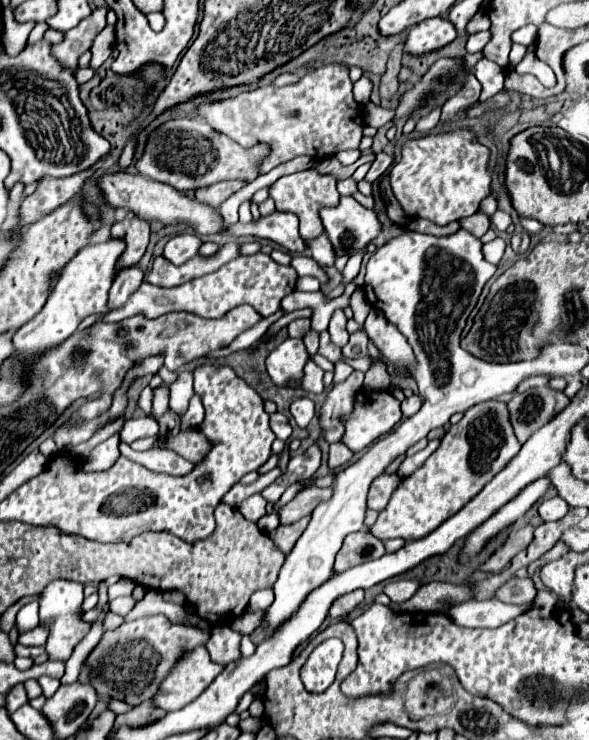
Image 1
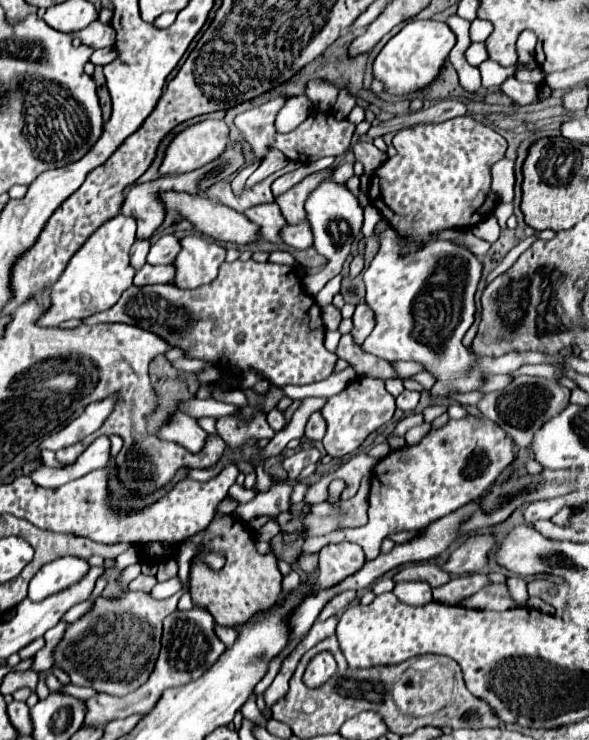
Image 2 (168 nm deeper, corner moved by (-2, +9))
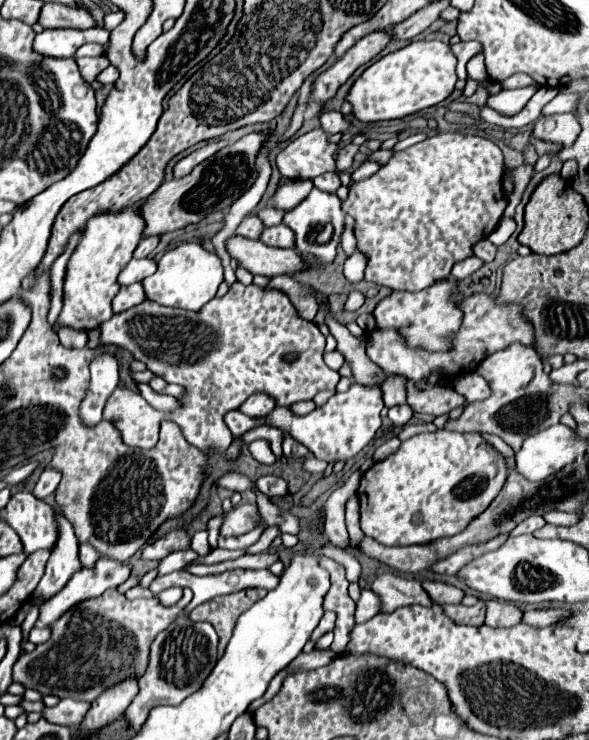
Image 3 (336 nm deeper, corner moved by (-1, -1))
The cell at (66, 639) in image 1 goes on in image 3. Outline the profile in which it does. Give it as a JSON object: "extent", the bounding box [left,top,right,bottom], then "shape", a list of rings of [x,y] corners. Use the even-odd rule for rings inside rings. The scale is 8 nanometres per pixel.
{"extent":[22,518,82,614],"shape":[[[60,518],[60,538],[56,542],[56,546],[52,548],[52,558],[48,560],[46,572],[40,580],[40,584],[36,586],[36,592],[26,600],[26,604],[22,606],[24,614],[30,612],[30,608],[36,604],[36,600],[50,600],[56,592],[60,592],[64,588],[64,584],[68,584],[68,580],[74,576],[76,570],[82,568],[80,560],[78,560],[78,538],[74,534],[72,524],[66,518]]]}

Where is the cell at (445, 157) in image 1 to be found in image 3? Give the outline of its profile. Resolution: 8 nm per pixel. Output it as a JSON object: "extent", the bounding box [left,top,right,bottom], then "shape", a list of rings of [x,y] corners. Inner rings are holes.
{"extent":[342,132,508,292],"shape":[[[444,132],[444,134],[436,134],[436,136],[430,136],[426,138],[424,142],[418,142],[402,152],[396,152],[388,164],[384,164],[376,174],[372,174],[370,178],[358,182],[358,184],[352,184],[350,186],[350,194],[346,198],[346,202],[342,204],[342,208],[354,216],[356,220],[356,240],[358,240],[358,250],[362,250],[366,256],[368,256],[368,266],[366,266],[366,272],[364,272],[364,280],[372,280],[376,284],[382,284],[386,288],[392,288],[392,290],[410,290],[410,292],[416,292],[416,290],[422,290],[430,284],[434,284],[436,280],[442,280],[442,278],[448,278],[450,276],[450,270],[452,270],[452,264],[462,260],[462,258],[468,258],[472,254],[472,244],[476,244],[478,240],[486,238],[498,224],[506,204],[508,204],[508,198],[506,198],[506,192],[502,188],[502,176],[504,176],[504,156],[502,156],[502,150],[488,138],[480,138],[480,136],[470,136],[470,134],[460,134],[460,132]]]}

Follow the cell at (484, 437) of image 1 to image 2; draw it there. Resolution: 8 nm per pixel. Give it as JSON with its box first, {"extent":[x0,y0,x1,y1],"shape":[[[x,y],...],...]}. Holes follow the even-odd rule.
{"extent":[301,416,513,562],"shape":[[[477,416],[449,420],[445,426],[429,430],[419,444],[393,450],[375,464],[369,488],[369,522],[365,526],[345,528],[327,536],[311,536],[303,542],[301,552],[313,554],[319,546],[347,540],[357,542],[363,548],[365,562],[375,560],[385,536],[427,528],[431,522],[477,500],[491,488],[503,470],[513,464],[513,460],[513,440],[495,422]]]}

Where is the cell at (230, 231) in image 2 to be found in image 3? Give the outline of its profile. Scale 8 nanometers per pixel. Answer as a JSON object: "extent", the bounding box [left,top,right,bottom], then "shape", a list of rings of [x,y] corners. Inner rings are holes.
{"extent":[226,236,304,276],"shape":[[[230,236],[226,240],[226,252],[252,274],[278,276],[294,274],[304,268],[304,262],[296,250],[272,248],[260,244],[260,240],[248,240],[244,236]]]}

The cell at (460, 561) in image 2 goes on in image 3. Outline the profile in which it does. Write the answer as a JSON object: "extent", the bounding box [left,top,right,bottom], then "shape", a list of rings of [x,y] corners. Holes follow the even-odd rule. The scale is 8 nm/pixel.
{"extent":[422,580,464,606],"shape":[[[424,580],[422,586],[430,594],[430,598],[440,606],[442,604],[456,604],[464,598],[464,590],[460,590],[458,586],[440,582],[440,580]]]}

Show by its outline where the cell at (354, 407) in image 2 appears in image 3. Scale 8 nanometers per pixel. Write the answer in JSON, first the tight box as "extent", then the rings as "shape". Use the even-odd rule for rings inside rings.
{"extent":[224,384,384,462],"shape":[[[352,384],[348,392],[344,394],[334,394],[324,406],[316,408],[308,416],[294,416],[288,408],[274,408],[268,418],[248,418],[240,410],[232,410],[224,416],[226,426],[234,436],[242,436],[246,430],[260,426],[260,424],[270,424],[280,430],[290,430],[292,436],[308,446],[308,450],[318,458],[326,462],[346,462],[354,458],[358,452],[364,450],[364,446],[376,436],[376,432],[382,426],[380,412],[384,408],[382,400],[382,388],[362,388],[360,384]]]}

